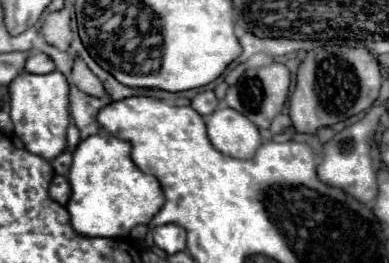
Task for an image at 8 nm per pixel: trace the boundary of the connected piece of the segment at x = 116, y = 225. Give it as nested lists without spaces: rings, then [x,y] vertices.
[[[96,134],[78,144],[68,174],[72,186],[66,210],[70,224],[80,236],[88,238],[122,238],[138,224],[150,220],[164,206],[164,194],[154,176],[144,174],[130,160],[130,144],[112,134]]]

